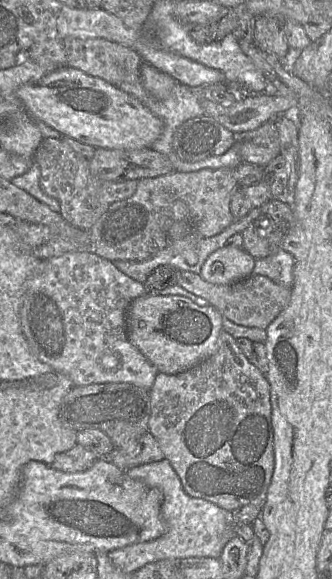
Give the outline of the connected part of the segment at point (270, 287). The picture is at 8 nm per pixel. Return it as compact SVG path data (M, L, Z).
M178 271L176 282L188 292L204 298L221 313L223 318L237 325L264 330L286 308L291 298L291 288L259 275L250 275L228 285L217 285L205 281L200 274Z

